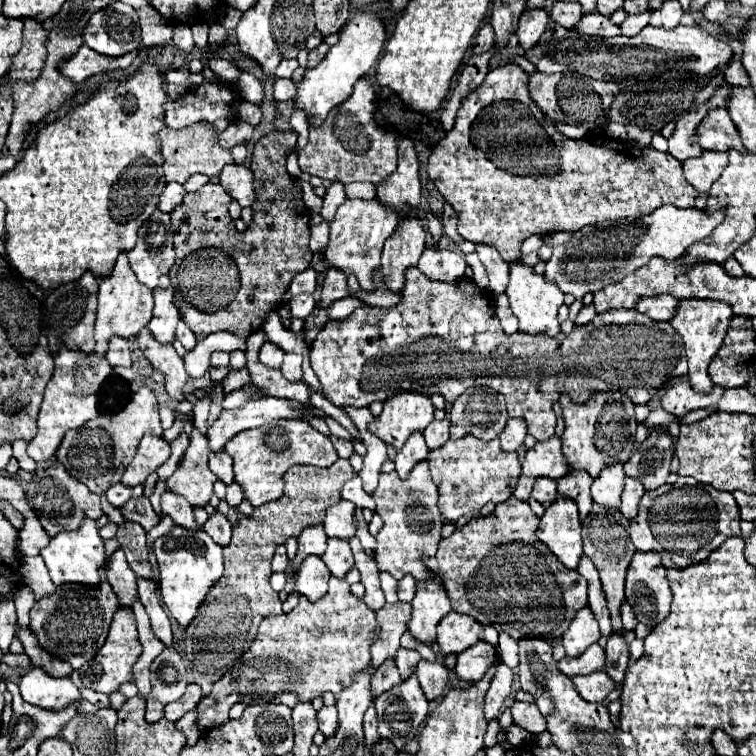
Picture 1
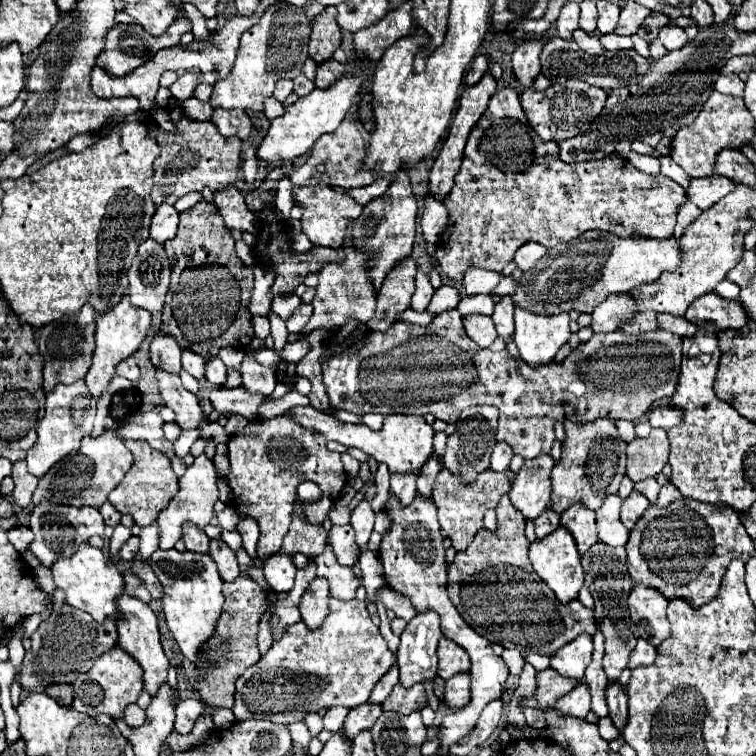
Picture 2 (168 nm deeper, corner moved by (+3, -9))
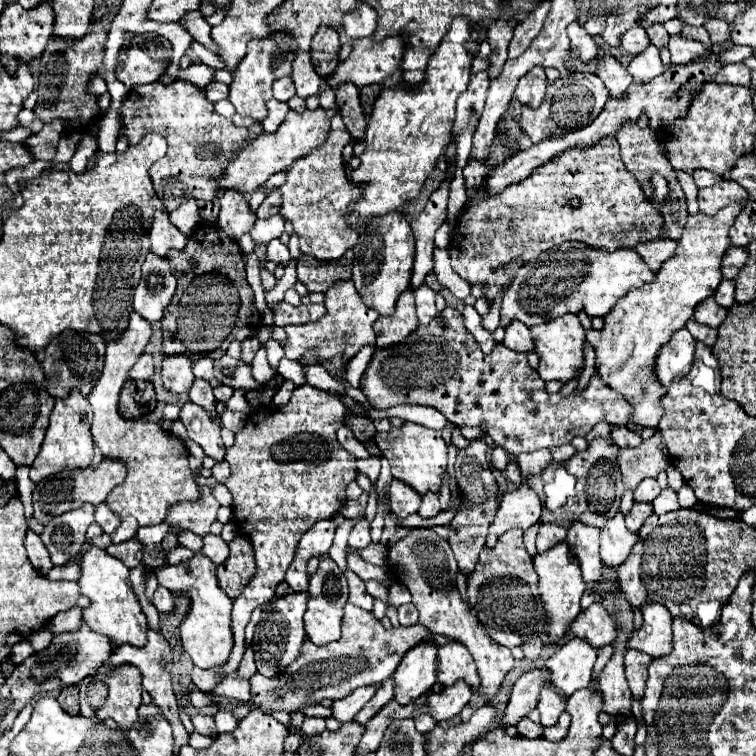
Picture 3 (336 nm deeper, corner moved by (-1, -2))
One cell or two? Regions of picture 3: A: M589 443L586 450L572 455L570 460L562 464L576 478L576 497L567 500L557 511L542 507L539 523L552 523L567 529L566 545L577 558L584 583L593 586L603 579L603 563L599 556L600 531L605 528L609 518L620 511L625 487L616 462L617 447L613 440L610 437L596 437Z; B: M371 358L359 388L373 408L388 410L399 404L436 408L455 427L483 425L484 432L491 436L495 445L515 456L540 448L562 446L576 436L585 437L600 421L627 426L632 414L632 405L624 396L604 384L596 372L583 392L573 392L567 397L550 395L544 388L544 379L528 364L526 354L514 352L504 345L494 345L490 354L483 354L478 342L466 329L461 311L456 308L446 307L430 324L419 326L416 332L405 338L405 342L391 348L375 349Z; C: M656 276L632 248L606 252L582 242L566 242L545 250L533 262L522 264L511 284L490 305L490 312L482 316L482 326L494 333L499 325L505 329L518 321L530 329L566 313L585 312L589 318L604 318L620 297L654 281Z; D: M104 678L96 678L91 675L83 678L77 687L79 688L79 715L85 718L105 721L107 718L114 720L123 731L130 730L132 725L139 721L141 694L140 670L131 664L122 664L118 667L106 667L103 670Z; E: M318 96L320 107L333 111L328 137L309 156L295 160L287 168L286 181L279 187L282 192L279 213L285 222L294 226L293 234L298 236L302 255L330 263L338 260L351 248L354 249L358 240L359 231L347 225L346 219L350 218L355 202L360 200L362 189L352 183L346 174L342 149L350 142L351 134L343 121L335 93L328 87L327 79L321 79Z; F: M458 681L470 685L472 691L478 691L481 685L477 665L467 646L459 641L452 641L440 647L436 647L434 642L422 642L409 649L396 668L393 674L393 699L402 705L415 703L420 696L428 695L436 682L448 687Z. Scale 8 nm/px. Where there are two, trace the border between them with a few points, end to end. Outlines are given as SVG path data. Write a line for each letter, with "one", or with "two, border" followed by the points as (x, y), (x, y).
A: two, border (566, 528), (574, 521), (580, 521), (595, 526), (600, 530)
B: one
C: two, border (508, 287), (500, 303), (499, 324)
D: one
E: one
F: two, border (438, 647), (436, 651), (437, 664), (435, 666), (437, 681)

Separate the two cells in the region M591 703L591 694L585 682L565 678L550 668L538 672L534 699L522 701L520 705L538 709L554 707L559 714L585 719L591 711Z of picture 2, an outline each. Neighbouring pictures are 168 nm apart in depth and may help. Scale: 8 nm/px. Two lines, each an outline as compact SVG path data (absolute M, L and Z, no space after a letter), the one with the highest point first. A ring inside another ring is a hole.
M551 668L539 671L536 696L533 700L522 701L520 705L538 709L554 707L557 699L569 693L576 685L578 685L577 679L565 678Z
M578 681L578 685L569 693L557 699L554 708L559 714L572 715L573 718L585 719L591 711L592 698L589 694L588 685Z

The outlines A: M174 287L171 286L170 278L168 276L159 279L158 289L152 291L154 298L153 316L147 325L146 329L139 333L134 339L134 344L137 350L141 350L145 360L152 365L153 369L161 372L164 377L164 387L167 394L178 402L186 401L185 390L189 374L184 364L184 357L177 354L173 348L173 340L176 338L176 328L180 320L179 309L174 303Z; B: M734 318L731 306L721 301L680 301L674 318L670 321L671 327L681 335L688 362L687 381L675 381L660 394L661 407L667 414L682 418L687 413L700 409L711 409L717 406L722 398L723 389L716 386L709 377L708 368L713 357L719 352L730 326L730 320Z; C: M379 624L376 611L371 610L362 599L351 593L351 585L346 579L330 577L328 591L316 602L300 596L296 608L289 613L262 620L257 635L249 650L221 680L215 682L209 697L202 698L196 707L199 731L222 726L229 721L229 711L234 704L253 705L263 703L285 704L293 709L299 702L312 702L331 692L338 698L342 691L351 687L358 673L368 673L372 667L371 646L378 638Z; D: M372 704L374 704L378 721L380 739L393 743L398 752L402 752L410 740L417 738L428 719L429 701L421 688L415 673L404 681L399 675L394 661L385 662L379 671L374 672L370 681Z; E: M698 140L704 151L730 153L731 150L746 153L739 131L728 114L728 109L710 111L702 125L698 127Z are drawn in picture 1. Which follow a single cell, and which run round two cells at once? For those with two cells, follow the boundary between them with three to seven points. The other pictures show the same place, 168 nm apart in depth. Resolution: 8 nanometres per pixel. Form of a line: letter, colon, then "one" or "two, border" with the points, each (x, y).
A: two, border (146, 329), (156, 341), (171, 345)
B: two, border (687, 380), (692, 389), (701, 393), (708, 393), (715, 385)
C: one
D: two, border (401, 681), (378, 695), (372, 701)
E: one

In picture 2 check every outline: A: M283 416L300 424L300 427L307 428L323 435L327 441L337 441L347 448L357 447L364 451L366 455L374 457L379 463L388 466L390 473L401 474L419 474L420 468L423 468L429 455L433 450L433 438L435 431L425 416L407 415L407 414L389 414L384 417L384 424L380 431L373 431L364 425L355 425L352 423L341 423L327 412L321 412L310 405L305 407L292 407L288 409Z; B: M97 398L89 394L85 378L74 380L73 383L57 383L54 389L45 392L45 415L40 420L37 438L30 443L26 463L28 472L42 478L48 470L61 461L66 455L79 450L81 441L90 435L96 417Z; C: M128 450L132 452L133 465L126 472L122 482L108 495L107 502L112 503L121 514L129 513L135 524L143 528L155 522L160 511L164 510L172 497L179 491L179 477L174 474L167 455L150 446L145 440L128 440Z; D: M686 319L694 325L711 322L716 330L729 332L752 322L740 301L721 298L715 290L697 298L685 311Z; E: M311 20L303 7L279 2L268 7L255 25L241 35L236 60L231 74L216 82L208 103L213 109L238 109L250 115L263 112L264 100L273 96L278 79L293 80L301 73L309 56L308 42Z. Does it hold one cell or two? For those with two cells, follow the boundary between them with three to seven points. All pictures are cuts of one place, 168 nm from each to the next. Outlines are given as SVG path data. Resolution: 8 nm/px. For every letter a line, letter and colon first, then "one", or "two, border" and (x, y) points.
A: one
B: one
C: one
D: one
E: one

